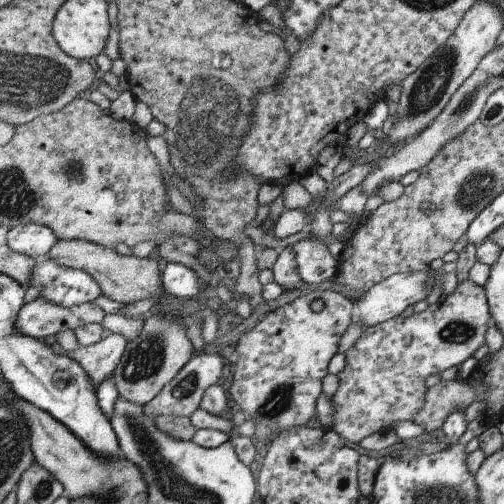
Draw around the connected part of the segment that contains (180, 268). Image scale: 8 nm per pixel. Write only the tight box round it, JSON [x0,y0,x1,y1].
[159,263,204,300]

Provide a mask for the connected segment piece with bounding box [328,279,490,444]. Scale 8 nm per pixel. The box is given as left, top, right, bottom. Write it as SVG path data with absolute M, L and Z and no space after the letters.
M466 279L449 296L442 297L441 302L416 310L406 318L393 317L363 329L355 344L344 352L345 366L336 374L339 386L331 397L334 421L328 425L329 428L347 442L357 444L367 435L390 429L392 422L411 421L423 404L425 378L445 368L457 367L473 355L484 343L489 323L490 314L483 287Z

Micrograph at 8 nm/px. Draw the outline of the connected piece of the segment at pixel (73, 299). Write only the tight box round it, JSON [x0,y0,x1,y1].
[21,258,102,307]

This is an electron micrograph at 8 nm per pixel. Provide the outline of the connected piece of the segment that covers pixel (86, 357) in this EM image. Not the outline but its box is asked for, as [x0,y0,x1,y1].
[50,332,125,390]

